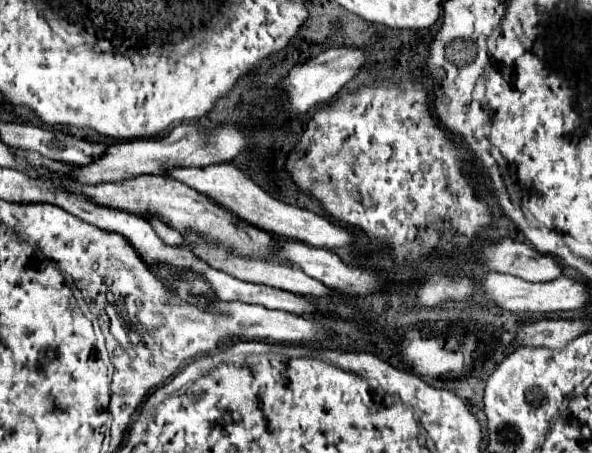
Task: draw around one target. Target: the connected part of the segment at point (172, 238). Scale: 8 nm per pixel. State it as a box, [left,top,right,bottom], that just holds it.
[145,214,187,246]

